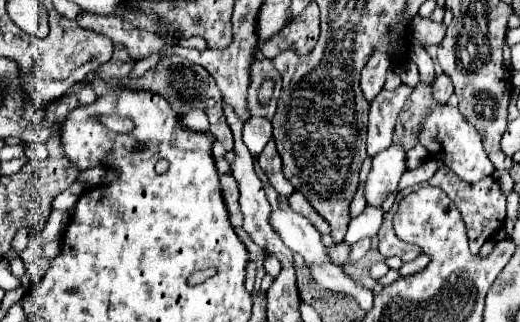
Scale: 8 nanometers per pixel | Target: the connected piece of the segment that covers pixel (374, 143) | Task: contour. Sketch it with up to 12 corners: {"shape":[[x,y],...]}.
{"shape":[[413,86],[383,90],[369,110],[367,156],[393,140],[399,110]]}

